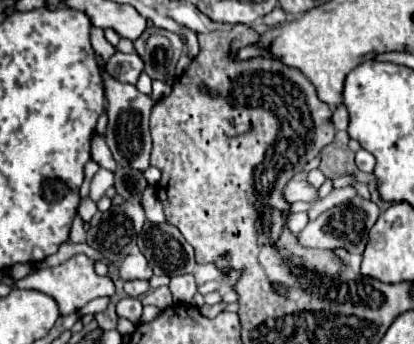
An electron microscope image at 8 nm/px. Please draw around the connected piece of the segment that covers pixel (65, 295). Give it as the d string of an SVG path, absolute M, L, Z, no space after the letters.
M74 255L66 263L54 267L54 269L38 269L32 275L16 281L16 287L20 287L20 289L36 289L36 291L42 291L42 293L50 295L58 303L62 315L68 315L72 311L82 309L86 303L90 303L96 297L114 295L112 279L96 275L94 273L94 261L90 257L86 257L86 255Z

